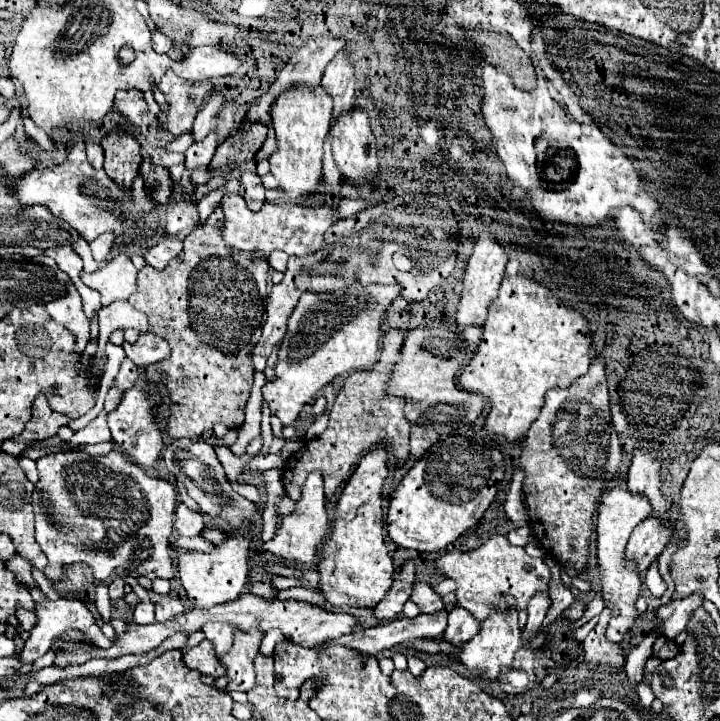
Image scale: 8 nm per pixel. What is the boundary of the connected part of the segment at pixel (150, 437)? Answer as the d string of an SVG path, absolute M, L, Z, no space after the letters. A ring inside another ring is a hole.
M133 386L125 392L119 408L109 414L109 430L115 444L123 454L127 454L133 462L139 462L139 466L143 468L151 468L159 460L159 454L163 450L163 436L161 436L163 430L159 428L155 416L155 410L161 408L161 404L163 404L163 396L157 388L149 390L149 388Z

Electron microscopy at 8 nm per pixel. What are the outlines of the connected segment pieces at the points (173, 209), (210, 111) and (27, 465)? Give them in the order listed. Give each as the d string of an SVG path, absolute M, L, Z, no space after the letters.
M175 200L167 208L167 234L179 234L181 230L191 230L197 226L199 212L195 204L189 204L185 200Z
M213 92L209 96L209 102L203 106L203 110L197 114L197 120L195 120L195 126L193 126L193 134L195 134L195 142L203 140L209 130L213 128L213 122L221 110L221 106L225 104L225 96L221 92Z
M19 458L19 464L23 466L23 470L25 470L25 474L27 474L27 480L31 480L33 484L37 484L37 482L39 482L39 472L37 472L35 462L29 460L29 458Z

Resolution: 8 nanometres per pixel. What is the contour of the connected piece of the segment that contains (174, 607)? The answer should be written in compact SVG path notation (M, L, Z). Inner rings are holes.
M169 596L155 600L155 620L159 620L159 622L171 620L173 616L181 614L183 610L185 610L185 606L183 606L181 600L175 600L175 598L169 598Z

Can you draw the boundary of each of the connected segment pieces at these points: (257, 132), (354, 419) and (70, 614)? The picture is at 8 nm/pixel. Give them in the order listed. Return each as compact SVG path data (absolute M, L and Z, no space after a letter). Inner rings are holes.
M255 122L253 126L239 126L239 128L225 138L225 142L217 148L215 158L211 162L211 168L221 166L223 162L235 162L239 168L241 166L255 166L255 154L263 146L267 138L267 126L261 122Z
M389 330L385 334L381 362L375 364L377 368L363 370L357 374L351 372L345 378L345 384L335 398L335 404L329 410L327 430L321 436L307 440L301 446L301 450L297 450L293 456L287 458L287 462L283 466L283 482L285 482L285 490L287 490L289 498L293 498L293 500L299 498L299 490L301 490L307 474L313 470L323 472L325 494L327 496L337 494L341 490L341 486L347 482L347 478L353 474L355 466L359 464L359 458L363 458L363 454L367 450L373 450L375 446L379 446L383 442L393 452L395 460L405 462L409 458L411 424L407 422L407 418L403 414L405 400L387 394L389 378L391 378L393 366L399 362L399 352L401 352L401 344L403 344L405 336L407 336L407 330Z
M31 588L31 598L35 602L35 614L39 616L39 622L37 626L31 630L31 636L29 640L25 642L25 648L23 652L19 654L19 660L21 664L33 664L37 658L41 658L53 644L53 640L57 640L63 632L69 632L69 630L83 630L87 632L95 644L99 644L101 648L107 648L111 646L111 640L107 640L101 632L101 628L97 626L93 614L89 612L89 608L75 596L67 596L67 598L59 598L59 600L49 600L49 598L41 598L41 590L39 588Z

